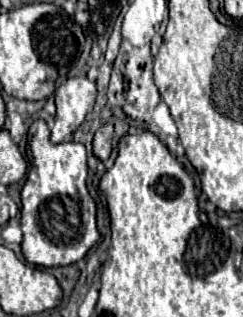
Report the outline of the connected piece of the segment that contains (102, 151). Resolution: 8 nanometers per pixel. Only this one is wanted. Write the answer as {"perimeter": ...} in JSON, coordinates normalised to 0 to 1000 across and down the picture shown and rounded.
{"perimeter":[[[436,388],[387,426],[387,489],[412,508],[436,508],[453,483],[461,483],[461,388]]]}

